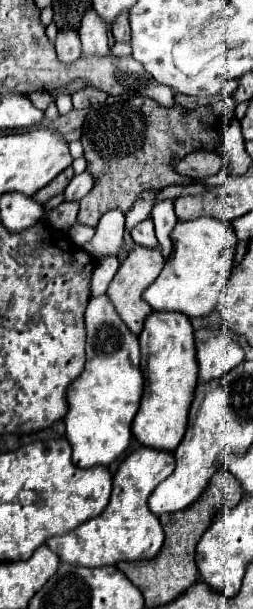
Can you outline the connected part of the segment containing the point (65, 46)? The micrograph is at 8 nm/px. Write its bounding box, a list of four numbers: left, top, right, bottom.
[54,29,82,63]

